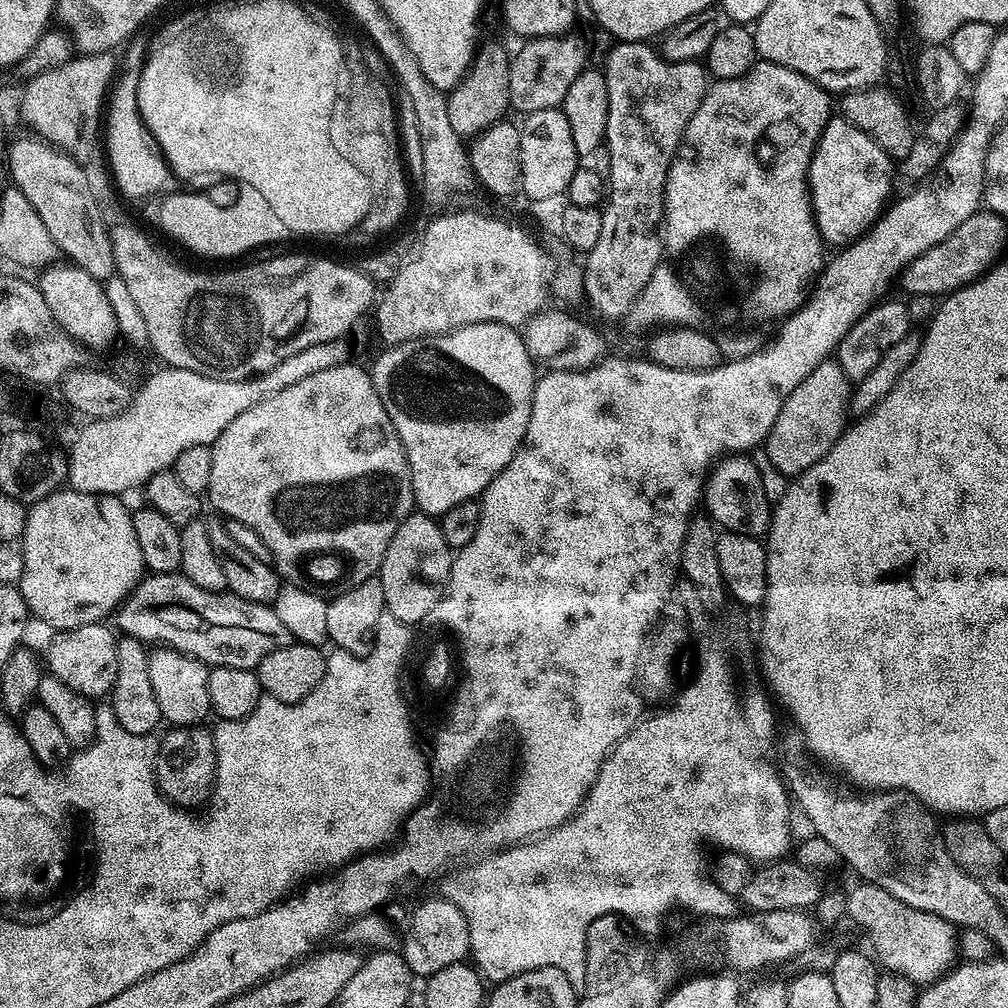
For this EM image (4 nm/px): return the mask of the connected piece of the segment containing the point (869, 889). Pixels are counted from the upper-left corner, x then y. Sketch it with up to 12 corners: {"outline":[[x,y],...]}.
{"outline":[[877,884],[847,893],[889,973],[927,986],[957,963],[958,932]]}

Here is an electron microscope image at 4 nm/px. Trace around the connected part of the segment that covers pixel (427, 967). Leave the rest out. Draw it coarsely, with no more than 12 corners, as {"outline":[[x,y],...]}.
{"outline":[[424,900],[402,955],[413,977],[463,961],[468,923],[448,900]]}

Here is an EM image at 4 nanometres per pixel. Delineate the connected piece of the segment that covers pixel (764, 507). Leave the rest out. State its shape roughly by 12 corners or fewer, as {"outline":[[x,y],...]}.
{"outline":[[748,454],[712,464],[702,504],[726,532],[763,537],[764,475]]}

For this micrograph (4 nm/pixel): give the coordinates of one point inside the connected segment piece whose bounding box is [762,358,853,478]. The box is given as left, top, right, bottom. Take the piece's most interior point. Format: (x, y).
(815, 414)

